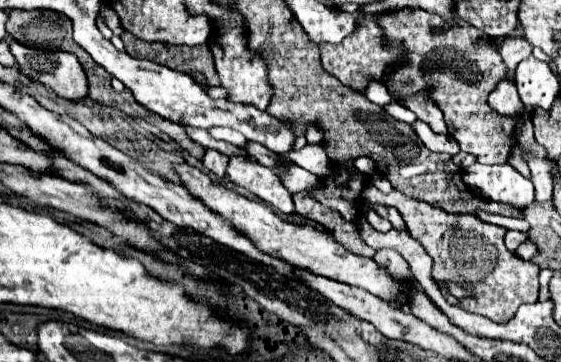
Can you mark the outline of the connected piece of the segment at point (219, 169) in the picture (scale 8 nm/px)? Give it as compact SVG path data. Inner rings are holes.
M205 150L205 156L201 158L201 162L209 172L223 178L225 170L227 170L227 164L229 164L229 156L225 156L225 154L217 152L217 150Z

